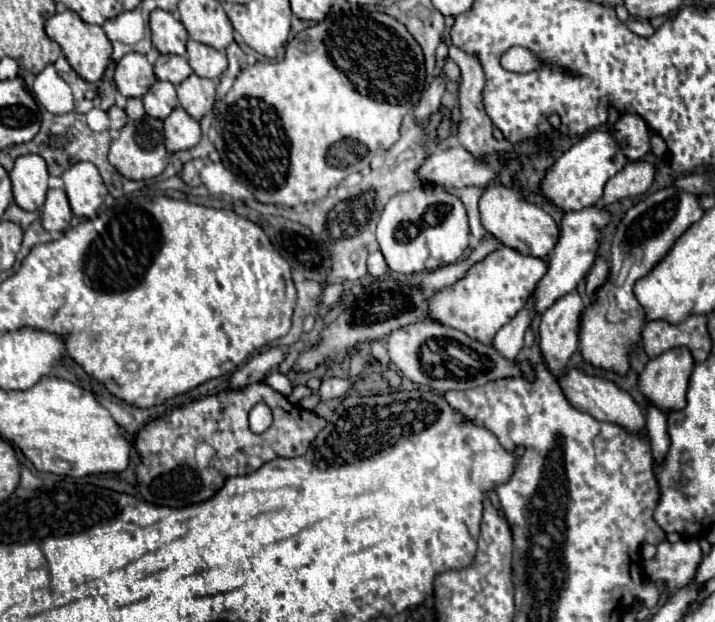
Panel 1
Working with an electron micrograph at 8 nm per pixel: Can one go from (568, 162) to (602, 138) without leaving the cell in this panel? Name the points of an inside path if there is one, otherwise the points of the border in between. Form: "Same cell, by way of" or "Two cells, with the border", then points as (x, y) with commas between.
Same cell, by way of (585, 147)

